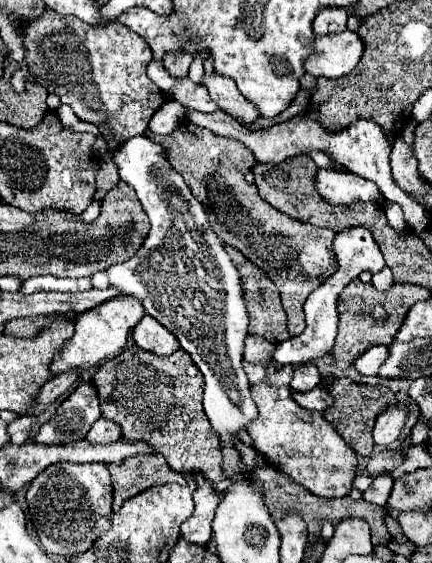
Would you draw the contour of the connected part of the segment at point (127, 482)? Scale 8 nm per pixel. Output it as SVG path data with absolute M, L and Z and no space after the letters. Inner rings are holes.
M137 454L125 458L123 462L109 462L107 470L113 486L113 510L119 510L125 500L155 484L187 482L185 474L171 470L165 458L159 454Z

